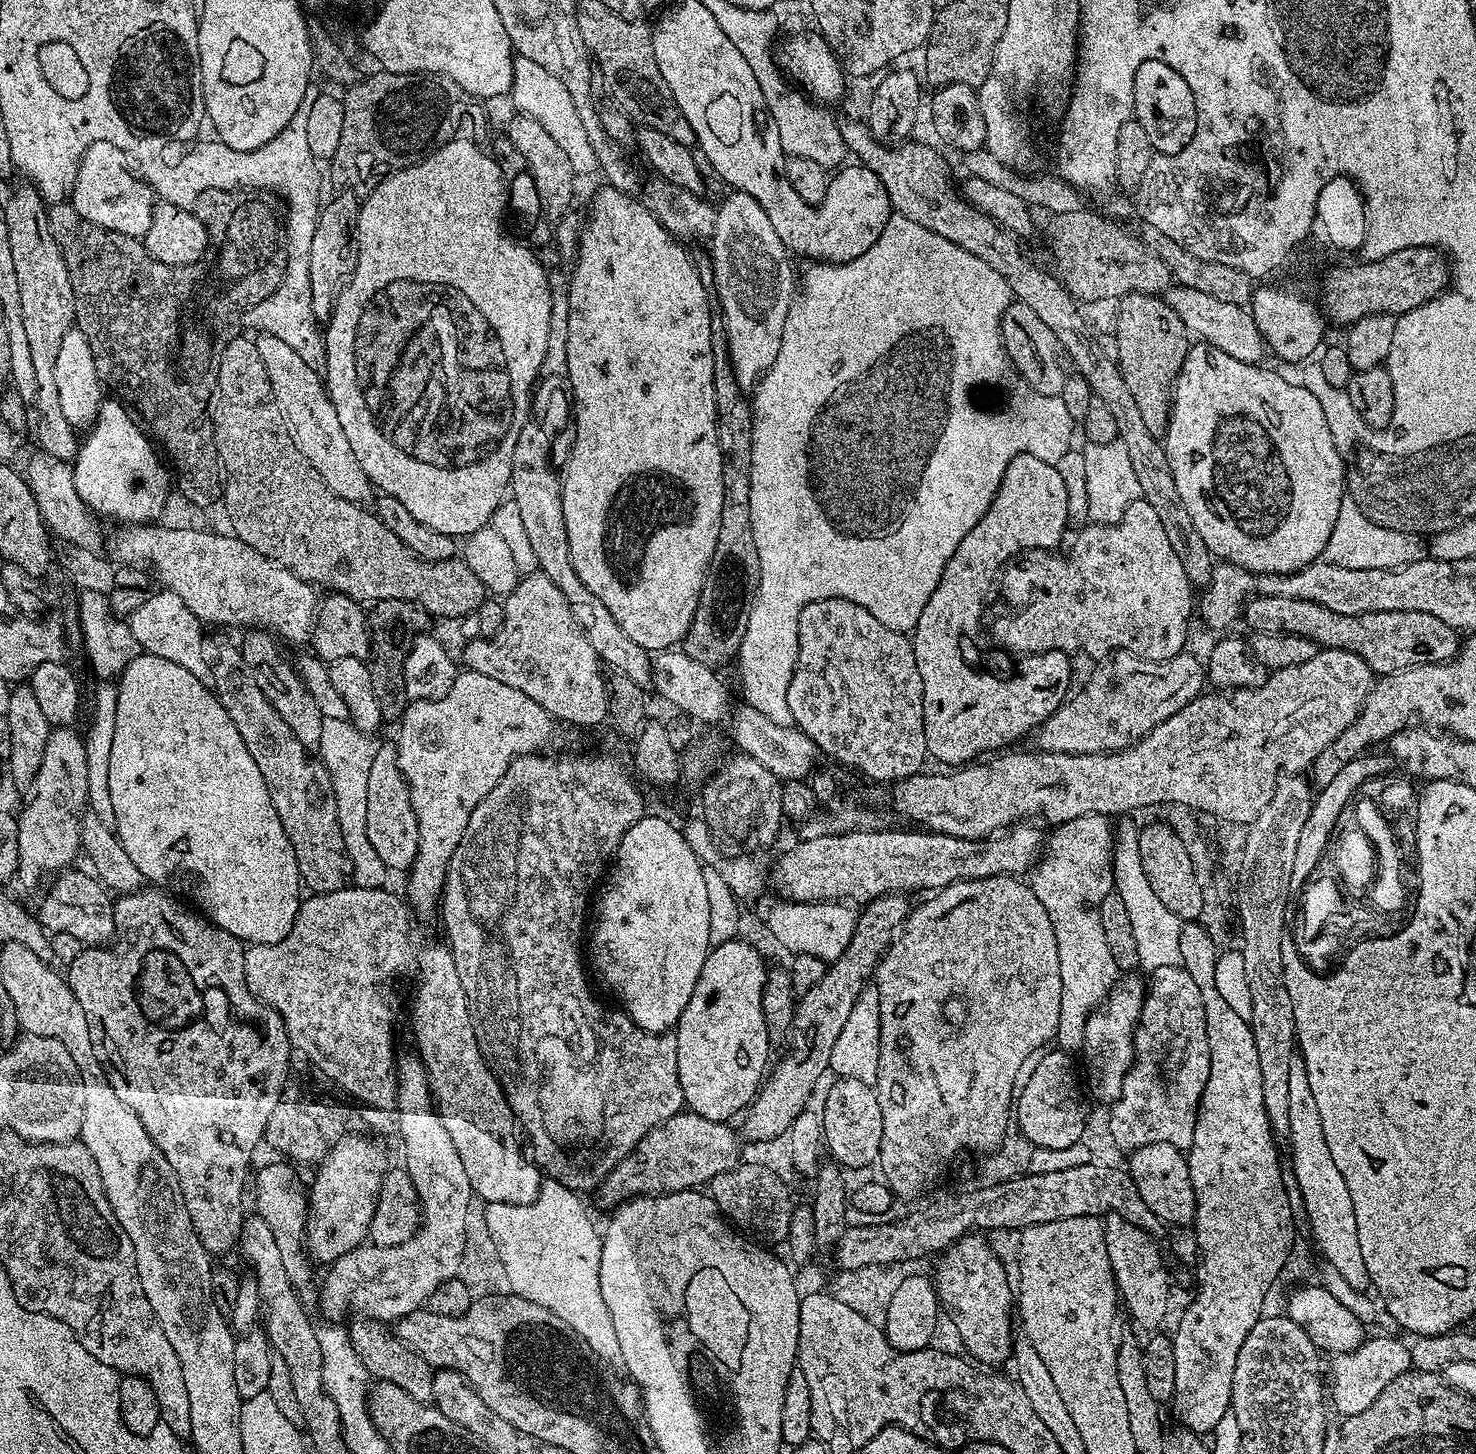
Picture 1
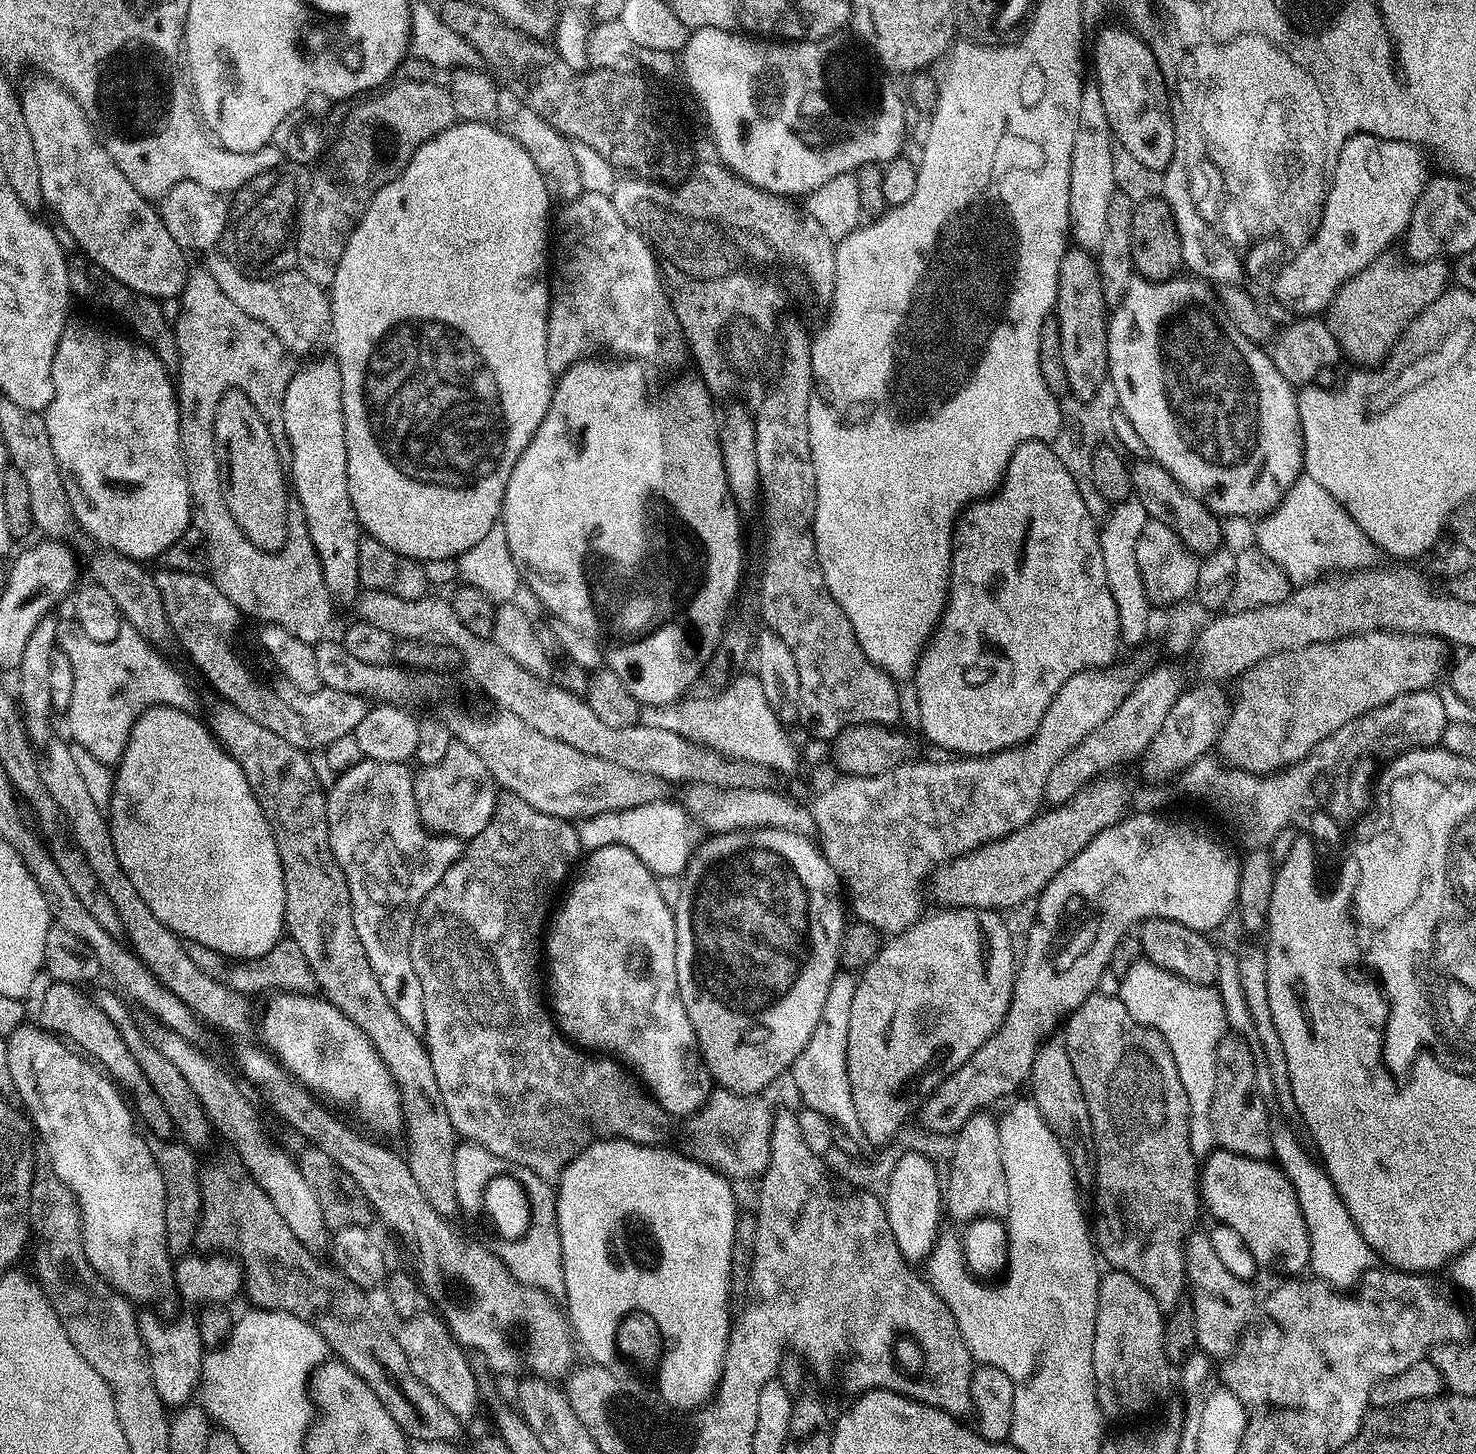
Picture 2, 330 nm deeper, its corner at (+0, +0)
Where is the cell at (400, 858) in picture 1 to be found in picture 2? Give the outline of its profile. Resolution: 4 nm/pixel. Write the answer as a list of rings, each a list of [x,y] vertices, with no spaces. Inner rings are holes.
[[[453,739],[450,750],[446,750],[446,758],[419,770],[421,772],[417,771],[414,776],[416,805],[420,810],[420,820],[431,832],[457,836],[467,842],[486,830],[486,822],[490,822],[498,803],[498,785],[490,770],[486,770],[486,762],[482,762],[470,746]]]

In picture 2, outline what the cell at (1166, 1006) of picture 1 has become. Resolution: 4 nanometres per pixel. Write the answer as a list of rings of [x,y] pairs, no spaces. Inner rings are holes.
[[[1094,994],[1090,998],[1086,998],[1086,1002],[1082,1002],[1082,1006],[1078,1006],[1072,1015],[1067,1017],[1063,1028],[1062,1035],[1066,1050],[1070,1054],[1070,1066],[1074,1068],[1078,1086],[1082,1088],[1082,1094],[1090,1112],[1092,1147],[1096,1162],[1094,1189],[1096,1188],[1096,1208],[1100,1211],[1100,1221],[1094,1224],[1094,1247],[1102,1257],[1103,1263],[1105,1265],[1108,1263],[1109,1269],[1130,1274],[1130,1278],[1134,1278],[1142,1286],[1146,1286],[1146,1290],[1150,1290],[1150,1294],[1154,1294],[1154,1302],[1158,1302],[1161,1312],[1167,1314],[1181,1303],[1183,1296],[1180,1295],[1185,1295],[1186,1292],[1184,1244],[1193,1231],[1192,1223],[1196,1220],[1196,1211],[1201,1211],[1202,1208],[1198,1191],[1198,1158],[1190,1150],[1190,1122],[1192,1121],[1190,1102],[1186,1098],[1186,1090],[1182,1090],[1182,1078],[1178,1078],[1178,1066],[1174,1062],[1174,1054],[1168,1043],[1164,1041],[1161,1032],[1142,1026],[1138,1022],[1134,1022],[1134,1018],[1128,1016],[1126,1006],[1120,1001],[1119,996]]]

